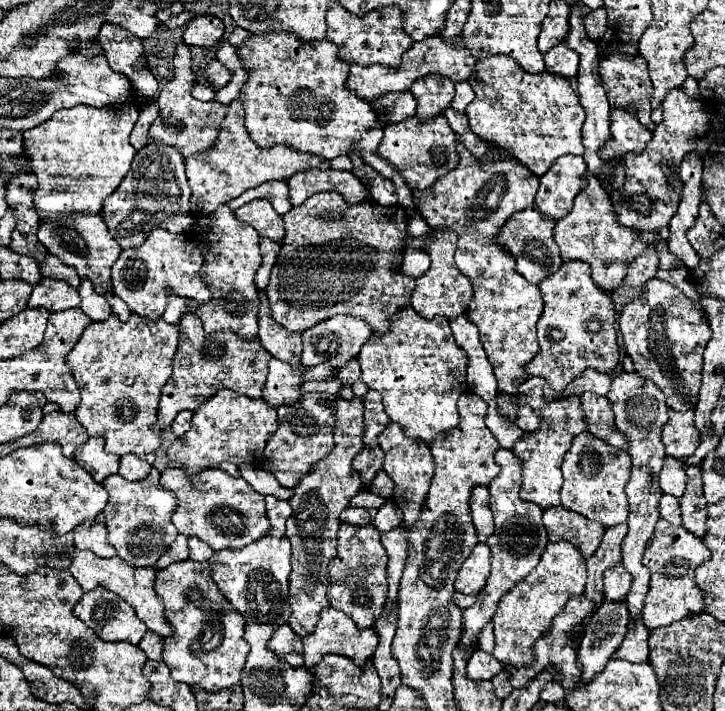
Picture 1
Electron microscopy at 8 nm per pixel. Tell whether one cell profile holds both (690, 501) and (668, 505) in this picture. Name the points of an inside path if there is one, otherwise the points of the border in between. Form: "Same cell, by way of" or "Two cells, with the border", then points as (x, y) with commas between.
Two cells, with the border (679, 499), (682, 525)

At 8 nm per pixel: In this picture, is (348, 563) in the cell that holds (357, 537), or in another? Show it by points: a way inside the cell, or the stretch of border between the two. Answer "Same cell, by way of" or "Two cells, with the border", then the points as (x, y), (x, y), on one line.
Same cell, by way of (353, 552)

